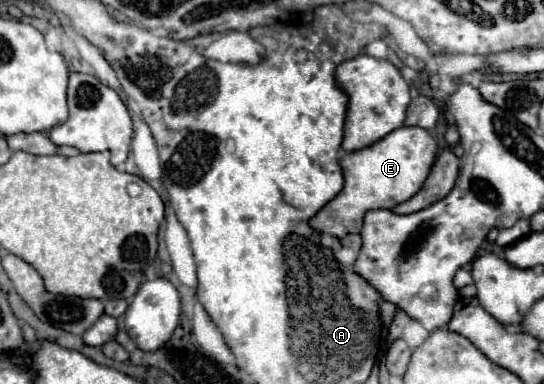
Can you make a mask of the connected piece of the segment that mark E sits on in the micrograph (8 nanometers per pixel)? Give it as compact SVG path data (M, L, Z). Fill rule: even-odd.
M400 126L364 150L354 150L352 154L346 152L340 160L340 168L344 172L344 188L310 220L312 230L338 238L344 238L352 232L358 234L368 210L392 210L392 206L406 202L412 198L412 194L416 194L416 190L420 190L424 178L430 174L436 152L436 140L426 130L414 126Z

